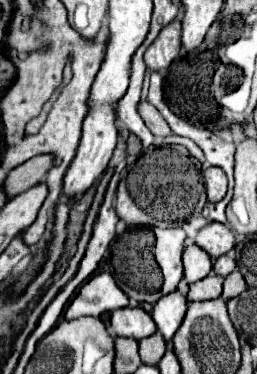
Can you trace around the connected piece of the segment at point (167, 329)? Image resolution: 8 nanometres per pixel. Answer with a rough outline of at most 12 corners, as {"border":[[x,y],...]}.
{"border":[[180,290],[162,296],[152,318],[166,342],[182,324],[188,300]]}

